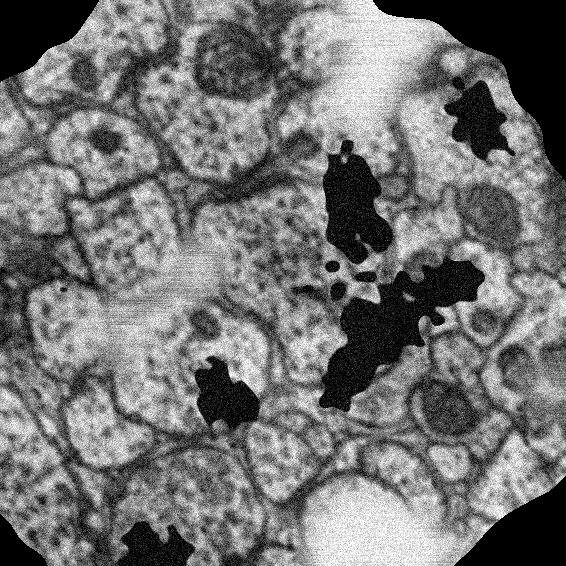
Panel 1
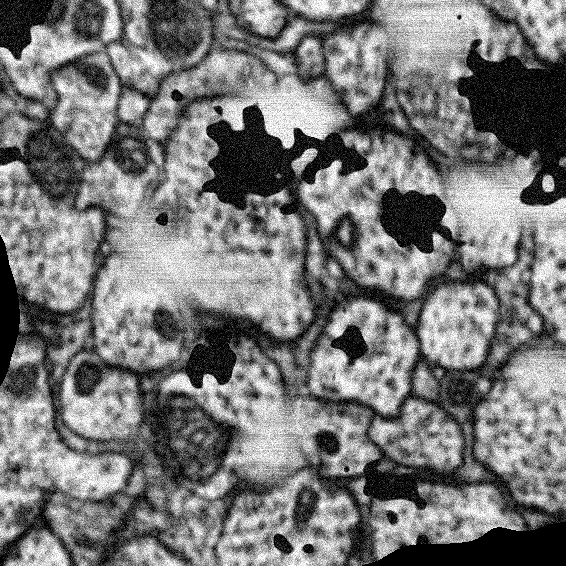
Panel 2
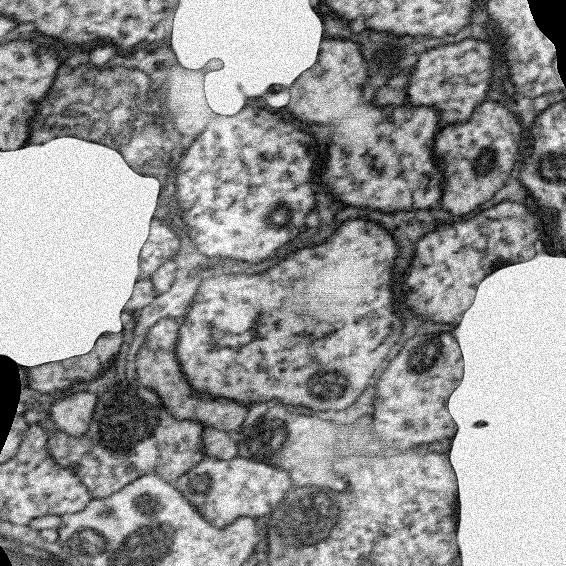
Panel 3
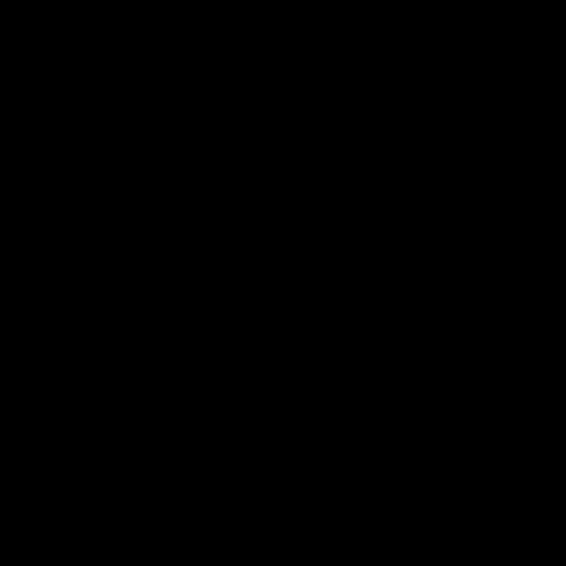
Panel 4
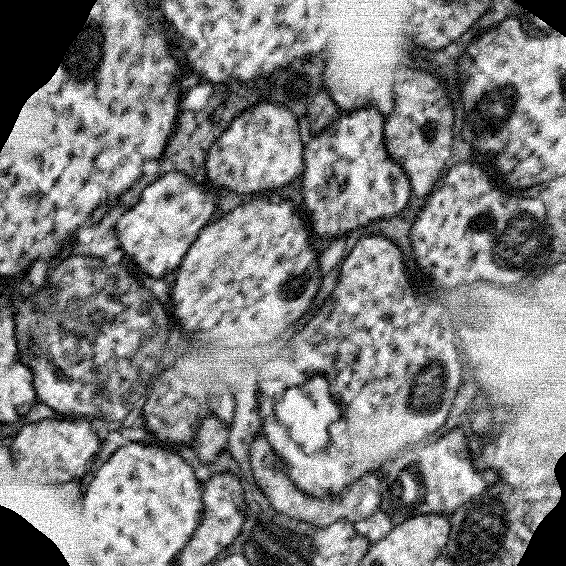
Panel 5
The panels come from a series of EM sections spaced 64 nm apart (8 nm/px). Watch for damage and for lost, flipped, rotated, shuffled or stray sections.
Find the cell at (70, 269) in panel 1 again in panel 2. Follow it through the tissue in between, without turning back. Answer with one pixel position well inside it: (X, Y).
(424, 387)

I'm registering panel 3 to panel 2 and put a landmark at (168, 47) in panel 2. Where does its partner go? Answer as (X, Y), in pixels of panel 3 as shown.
(148, 425)

